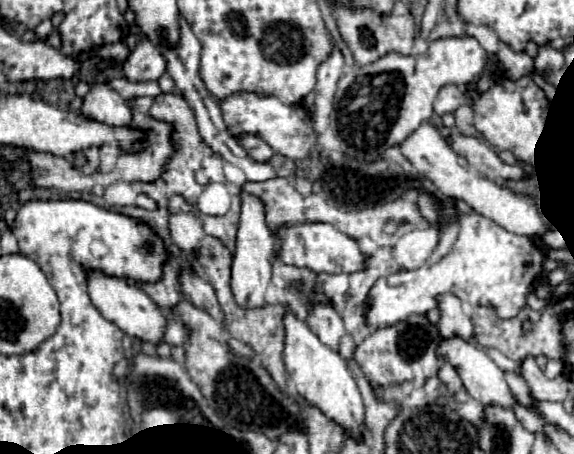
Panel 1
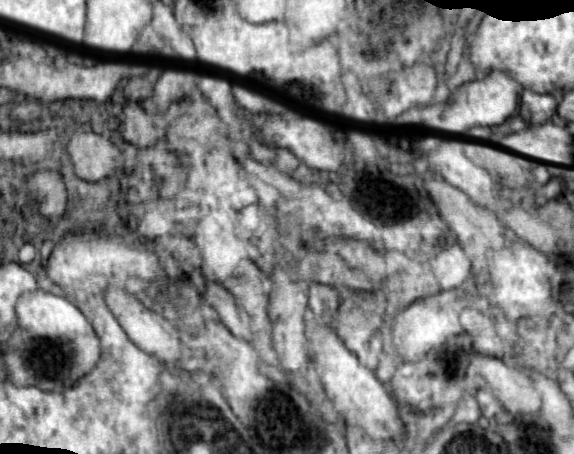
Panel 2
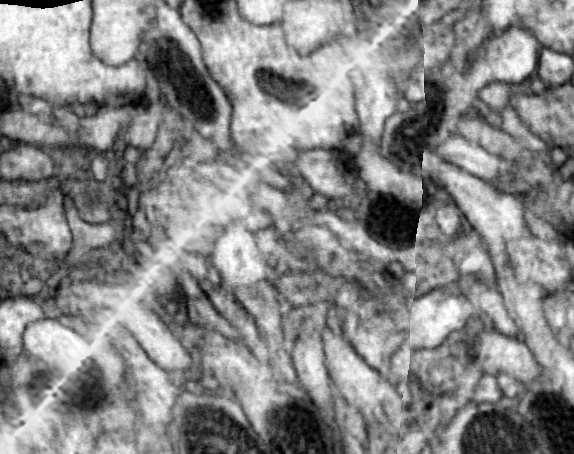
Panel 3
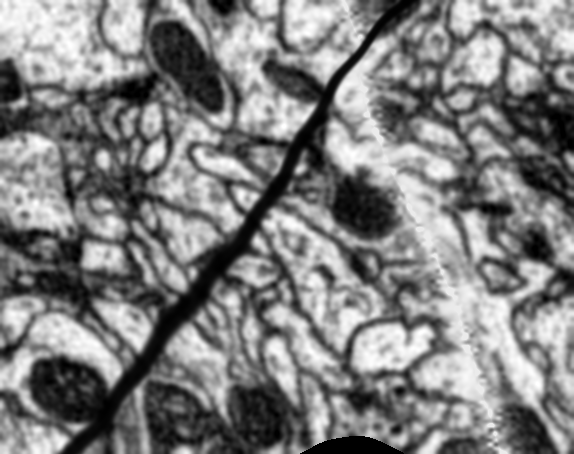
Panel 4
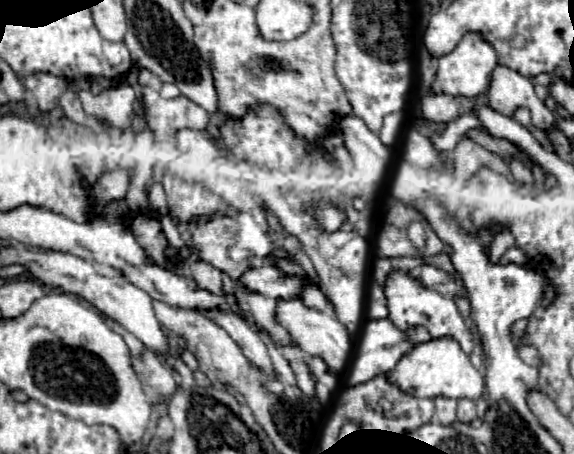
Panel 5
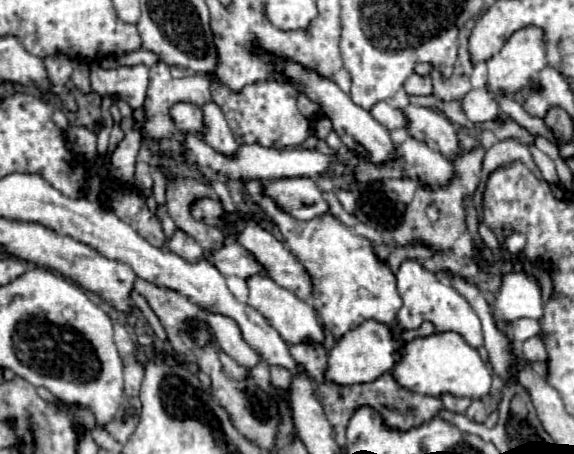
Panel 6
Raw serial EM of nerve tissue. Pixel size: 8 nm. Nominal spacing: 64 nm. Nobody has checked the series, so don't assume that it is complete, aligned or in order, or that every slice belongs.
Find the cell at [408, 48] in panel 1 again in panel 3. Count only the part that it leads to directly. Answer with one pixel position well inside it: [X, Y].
[431, 53]

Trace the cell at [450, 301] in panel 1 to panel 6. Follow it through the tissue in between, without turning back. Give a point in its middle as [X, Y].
[426, 298]

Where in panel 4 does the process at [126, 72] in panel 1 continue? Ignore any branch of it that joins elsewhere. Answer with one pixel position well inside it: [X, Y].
[155, 155]

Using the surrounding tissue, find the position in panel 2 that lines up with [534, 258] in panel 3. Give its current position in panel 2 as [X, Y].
[514, 278]

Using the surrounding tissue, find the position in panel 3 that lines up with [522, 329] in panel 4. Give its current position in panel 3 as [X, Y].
[553, 314]

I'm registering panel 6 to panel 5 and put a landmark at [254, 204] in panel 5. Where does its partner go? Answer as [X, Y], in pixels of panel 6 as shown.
[232, 186]

